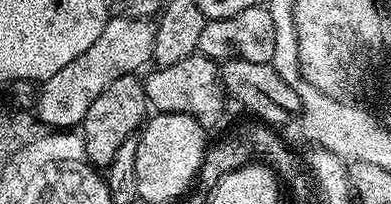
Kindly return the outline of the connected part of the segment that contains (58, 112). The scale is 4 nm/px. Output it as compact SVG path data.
M110 17L103 32L99 32L99 40L95 40L95 44L91 44L83 56L71 60L71 64L66 64L60 72L55 72L55 76L40 83L35 107L37 121L59 130L80 127L87 116L87 108L95 104L107 84L119 80L119 76L137 74L140 66L150 65L156 31L156 25L148 18Z

